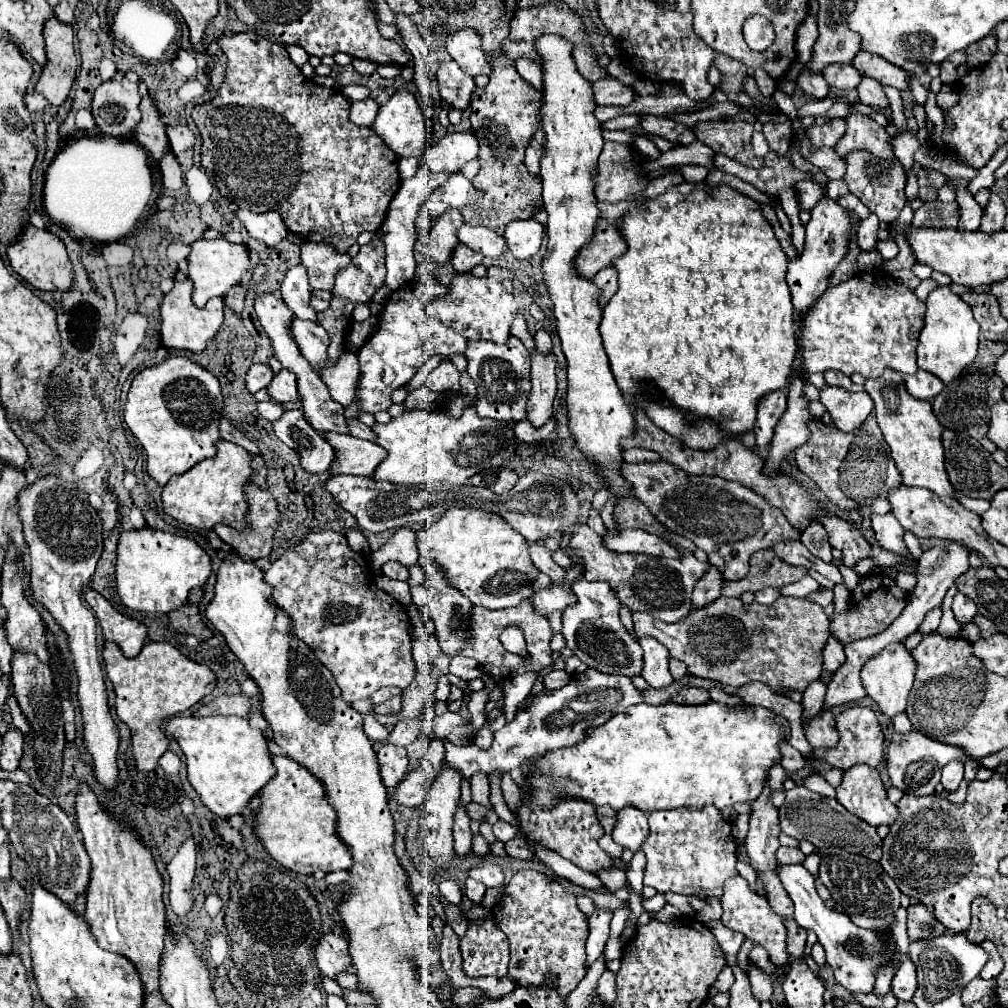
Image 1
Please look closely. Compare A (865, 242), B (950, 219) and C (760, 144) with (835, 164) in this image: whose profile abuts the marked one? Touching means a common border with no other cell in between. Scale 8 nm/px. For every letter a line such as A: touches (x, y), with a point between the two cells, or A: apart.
A: apart
B: apart
C: apart

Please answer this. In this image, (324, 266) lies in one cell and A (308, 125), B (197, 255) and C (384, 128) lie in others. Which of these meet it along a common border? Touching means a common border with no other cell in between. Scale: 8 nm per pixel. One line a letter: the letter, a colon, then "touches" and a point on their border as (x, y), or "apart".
A: touches (327, 243)
B: apart
C: apart

